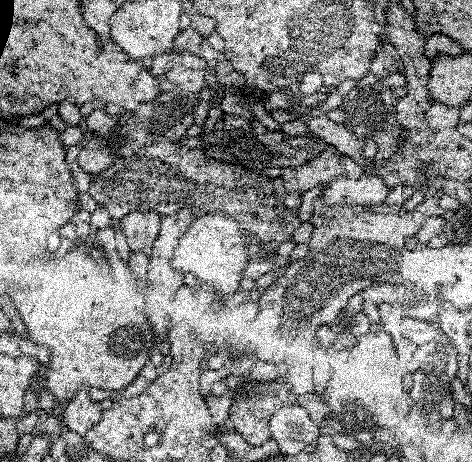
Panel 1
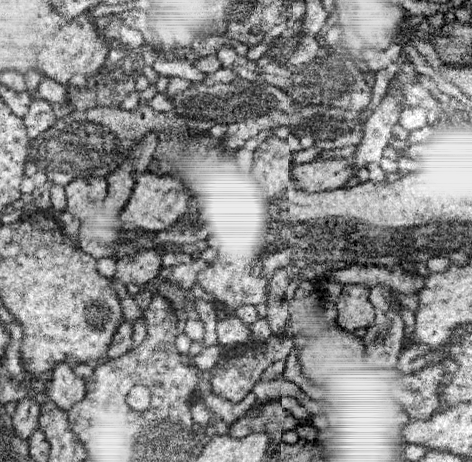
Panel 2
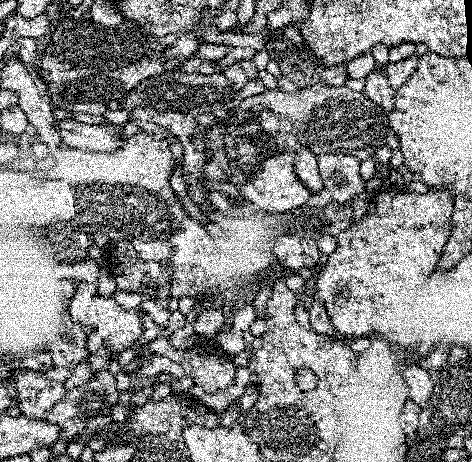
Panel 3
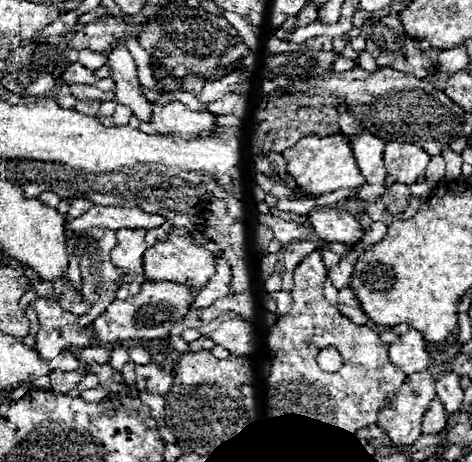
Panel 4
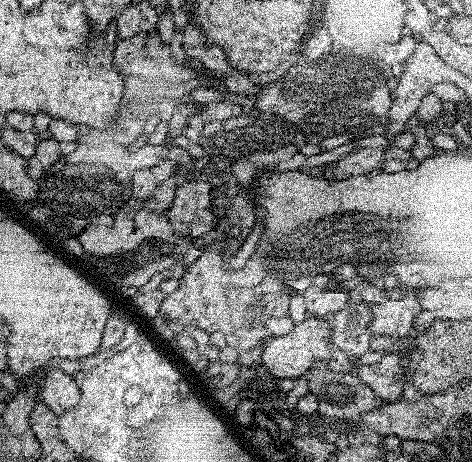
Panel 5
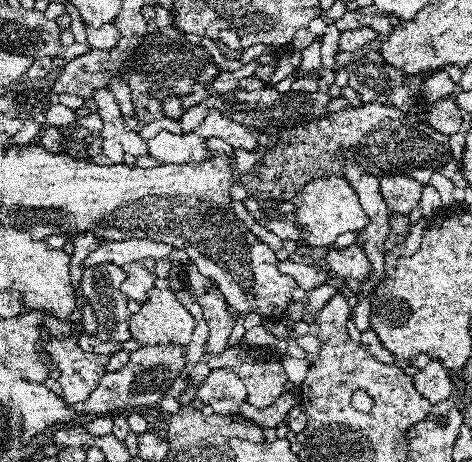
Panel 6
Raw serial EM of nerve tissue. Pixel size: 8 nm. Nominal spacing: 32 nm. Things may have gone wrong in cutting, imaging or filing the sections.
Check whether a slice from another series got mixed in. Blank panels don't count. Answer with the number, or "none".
none

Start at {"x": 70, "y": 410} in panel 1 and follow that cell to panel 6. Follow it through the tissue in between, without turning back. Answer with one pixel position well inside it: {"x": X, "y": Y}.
{"x": 434, "y": 383}

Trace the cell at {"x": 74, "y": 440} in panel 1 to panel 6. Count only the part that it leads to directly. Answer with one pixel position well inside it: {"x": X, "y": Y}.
{"x": 430, "y": 446}

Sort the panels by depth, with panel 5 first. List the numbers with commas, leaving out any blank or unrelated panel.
5, 3, 2, 4, 6, 1

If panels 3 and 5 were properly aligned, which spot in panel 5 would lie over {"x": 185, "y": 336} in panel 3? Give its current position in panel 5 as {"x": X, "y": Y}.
{"x": 219, "y": 371}

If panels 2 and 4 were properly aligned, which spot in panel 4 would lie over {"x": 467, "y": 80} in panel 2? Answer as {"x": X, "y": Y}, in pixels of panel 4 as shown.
{"x": 39, "y": 15}

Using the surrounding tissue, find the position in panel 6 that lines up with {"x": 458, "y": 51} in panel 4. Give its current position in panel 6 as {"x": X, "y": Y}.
{"x": 437, "y": 79}

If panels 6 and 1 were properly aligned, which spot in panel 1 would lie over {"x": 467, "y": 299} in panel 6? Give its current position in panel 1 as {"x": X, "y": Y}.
{"x": 50, "y": 330}

